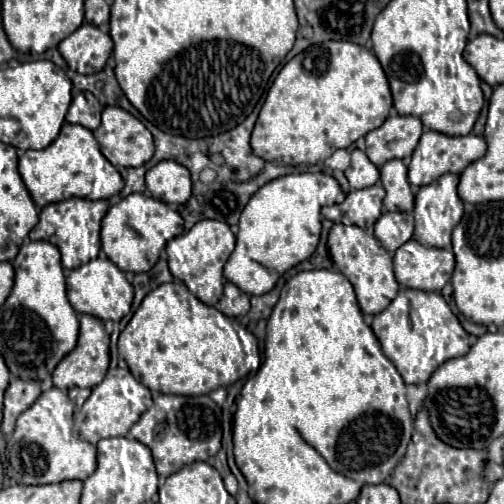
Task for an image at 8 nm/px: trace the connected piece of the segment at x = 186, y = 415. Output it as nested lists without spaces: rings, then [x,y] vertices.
[[[156,395],[152,407],[130,429],[128,437],[144,443],[152,451],[159,485],[163,485],[168,475],[180,471],[184,465],[194,461],[206,461],[208,457],[218,453],[222,439],[220,415],[220,407],[208,395]]]

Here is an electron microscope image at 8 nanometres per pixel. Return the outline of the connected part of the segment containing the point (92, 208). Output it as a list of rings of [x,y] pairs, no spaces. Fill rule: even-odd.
[[[66,199],[60,203],[50,203],[40,211],[40,221],[28,235],[32,241],[50,241],[60,249],[62,267],[74,269],[82,263],[96,259],[100,251],[100,221],[108,211],[108,201],[90,199]]]

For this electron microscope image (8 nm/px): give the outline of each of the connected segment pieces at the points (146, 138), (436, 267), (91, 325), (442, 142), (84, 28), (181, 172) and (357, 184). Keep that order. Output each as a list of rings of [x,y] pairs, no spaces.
[[[106,107],[102,111],[100,129],[94,135],[102,155],[116,165],[140,167],[154,155],[152,133],[120,107]]]
[[[410,239],[394,253],[396,281],[410,289],[440,291],[452,277],[454,253],[448,249],[424,247]]]
[[[80,315],[80,335],[78,335],[78,345],[74,347],[72,353],[68,353],[58,367],[54,369],[54,385],[58,389],[68,389],[68,387],[96,387],[108,369],[108,349],[110,335],[104,331],[104,323],[92,315]]]
[[[426,129],[420,137],[416,151],[412,153],[412,161],[408,165],[408,181],[410,181],[410,185],[422,187],[422,185],[436,181],[436,177],[440,177],[444,173],[460,175],[470,163],[484,157],[484,153],[486,153],[484,137],[478,137],[478,135],[472,135],[472,133],[464,135],[464,137],[448,137],[444,133]]]
[[[84,23],[84,25],[80,25],[80,29],[76,29],[72,35],[68,35],[58,45],[58,49],[70,69],[74,63],[78,73],[88,75],[88,73],[102,71],[102,67],[106,65],[106,61],[112,53],[112,39],[100,27]]]
[[[160,161],[146,173],[146,189],[158,201],[182,205],[192,193],[190,173],[176,161]]]
[[[360,149],[352,151],[352,161],[350,161],[350,167],[344,171],[344,175],[346,175],[346,179],[348,179],[348,183],[350,183],[352,189],[372,187],[380,179],[378,167]]]

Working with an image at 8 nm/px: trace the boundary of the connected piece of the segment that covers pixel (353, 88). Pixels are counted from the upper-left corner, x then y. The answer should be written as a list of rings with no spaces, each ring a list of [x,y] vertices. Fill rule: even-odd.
[[[326,41],[310,47],[304,53],[298,53],[280,69],[278,79],[274,79],[254,125],[252,151],[264,161],[276,161],[282,165],[324,163],[336,149],[346,149],[368,131],[378,129],[386,121],[390,109],[392,95],[388,79],[376,61],[376,55],[350,41]],[[322,59],[326,65],[320,69],[318,61]]]

